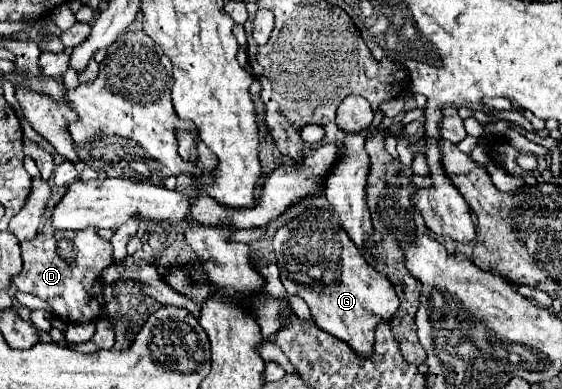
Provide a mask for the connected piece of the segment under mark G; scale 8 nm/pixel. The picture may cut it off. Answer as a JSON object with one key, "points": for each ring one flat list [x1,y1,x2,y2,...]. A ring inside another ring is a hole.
{"points":[[332,209,306,211,304,215,296,217,292,223,288,223,276,231,274,253,278,259,278,267,280,267,280,279,286,287,286,291,290,295,302,297,308,303,314,323,322,331,330,333,332,337,338,337,340,341,348,343,360,359,368,359,374,351,374,331,376,331,378,323,392,321,392,317,396,315,396,311,400,307,400,299,396,297,394,285,384,275,374,271,366,263,366,259,360,255,356,245,348,239,346,231,340,227,338,215]]}

